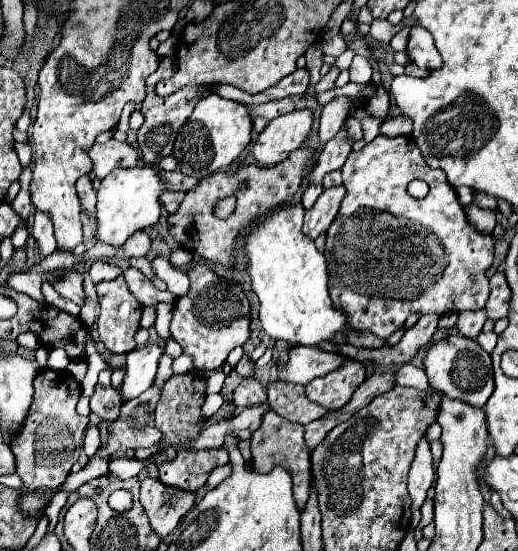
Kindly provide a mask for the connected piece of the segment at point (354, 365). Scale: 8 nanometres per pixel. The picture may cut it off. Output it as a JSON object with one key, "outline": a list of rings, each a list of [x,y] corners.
{"outline":[[[349,360],[335,372],[311,380],[305,386],[307,398],[325,406],[327,410],[339,410],[349,402],[349,398],[365,378],[367,376],[363,364],[357,360]]]}

